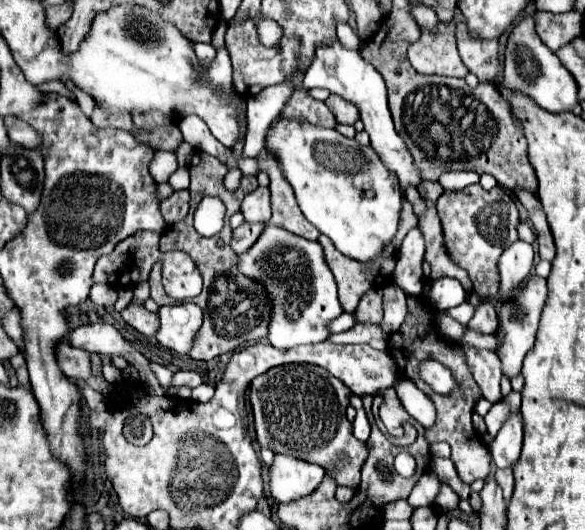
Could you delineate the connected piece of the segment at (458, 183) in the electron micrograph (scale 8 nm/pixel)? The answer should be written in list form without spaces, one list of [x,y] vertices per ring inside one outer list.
[[[447,172],[441,176],[439,182],[443,184],[445,190],[463,190],[469,184],[477,184],[479,174],[477,172]]]

